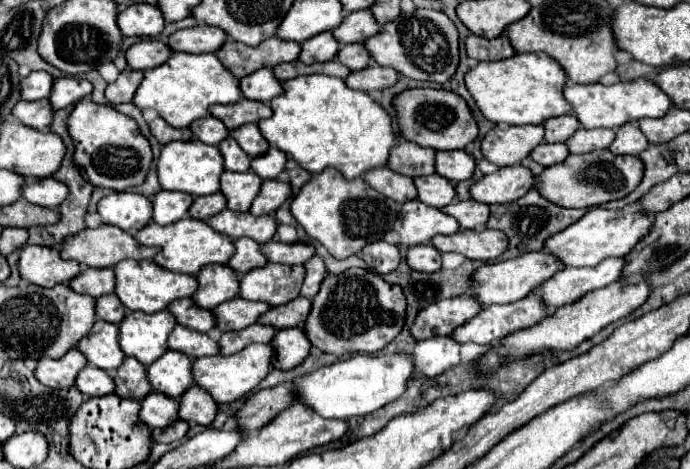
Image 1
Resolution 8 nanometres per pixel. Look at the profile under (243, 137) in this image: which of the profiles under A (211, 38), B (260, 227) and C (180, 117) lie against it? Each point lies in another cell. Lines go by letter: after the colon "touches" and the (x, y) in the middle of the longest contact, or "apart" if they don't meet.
A: apart
B: apart
C: apart

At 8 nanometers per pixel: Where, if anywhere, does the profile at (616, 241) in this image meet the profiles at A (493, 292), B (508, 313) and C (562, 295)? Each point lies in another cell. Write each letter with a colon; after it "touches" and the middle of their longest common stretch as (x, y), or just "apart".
A: touches (555, 257)
B: apart
C: touches (593, 265)

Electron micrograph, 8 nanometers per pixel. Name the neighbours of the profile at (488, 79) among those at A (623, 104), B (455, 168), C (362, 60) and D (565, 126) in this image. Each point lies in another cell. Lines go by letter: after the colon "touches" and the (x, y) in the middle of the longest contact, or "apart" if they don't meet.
A: touches (566, 99)
B: apart
C: apart
D: touches (556, 116)

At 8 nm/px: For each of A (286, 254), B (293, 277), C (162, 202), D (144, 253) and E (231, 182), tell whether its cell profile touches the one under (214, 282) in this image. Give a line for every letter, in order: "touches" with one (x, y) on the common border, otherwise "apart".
A: apart
B: touches (238, 285)
C: apart
D: apart
E: apart

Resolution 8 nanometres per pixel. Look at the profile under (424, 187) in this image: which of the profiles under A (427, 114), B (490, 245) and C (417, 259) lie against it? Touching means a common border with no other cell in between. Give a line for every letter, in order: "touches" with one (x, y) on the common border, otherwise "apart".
A: apart
B: apart
C: apart

